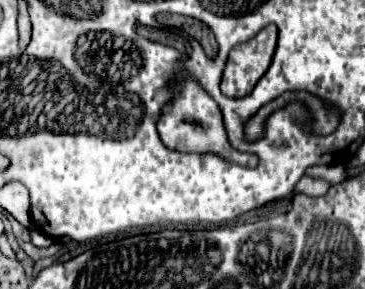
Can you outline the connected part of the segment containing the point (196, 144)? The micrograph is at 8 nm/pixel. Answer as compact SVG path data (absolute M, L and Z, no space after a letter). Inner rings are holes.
M179 72L177 74L177 86L181 86L181 92L175 96L175 100L165 108L157 130L159 136L163 140L163 144L171 150L177 152L195 152L195 154L217 154L223 160L235 162L239 166L245 168L255 168L257 166L257 156L255 154L245 154L239 150L233 150L229 144L226 131L223 125L222 114L219 106L207 96L207 92L203 92L203 88L199 88L199 84L195 84L187 74Z

